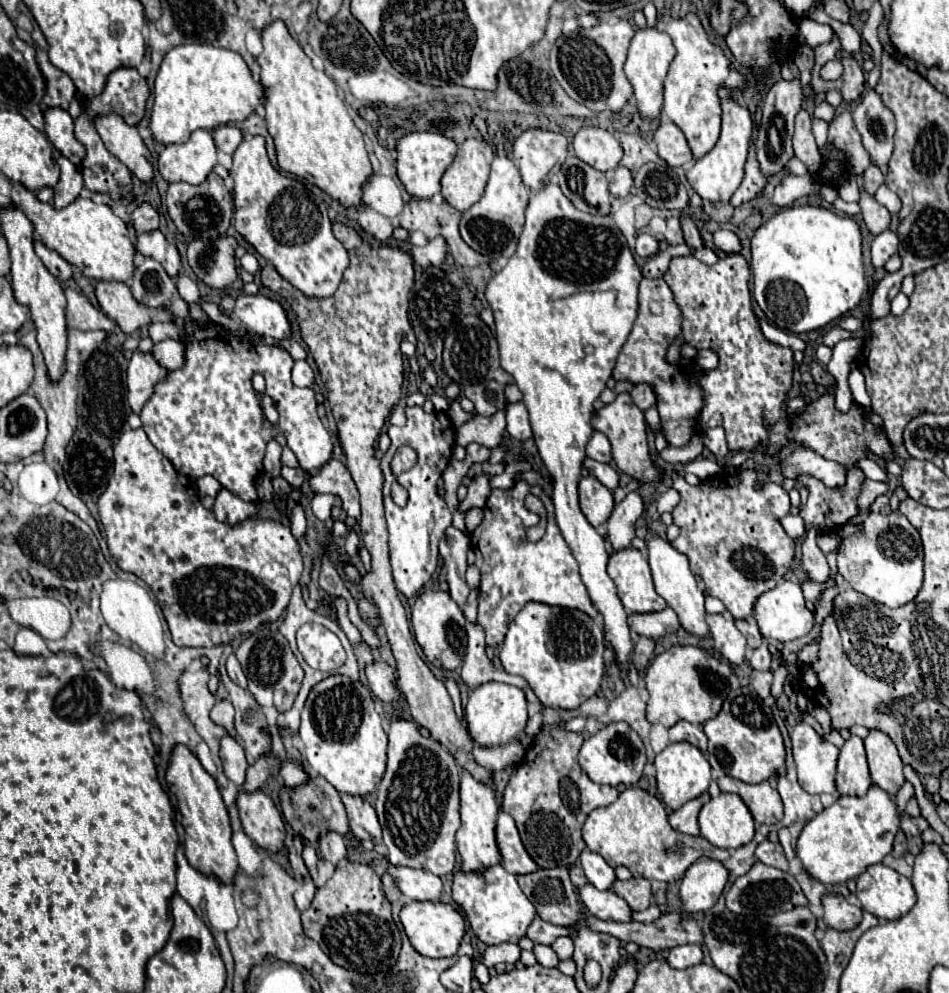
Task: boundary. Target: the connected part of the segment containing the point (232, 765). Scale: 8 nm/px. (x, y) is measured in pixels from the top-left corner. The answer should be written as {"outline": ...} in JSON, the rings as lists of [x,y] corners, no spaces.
{"outline":[[[231,736],[221,740],[221,762],[223,762],[223,770],[225,776],[235,784],[235,786],[243,786],[245,784],[245,770],[247,770],[247,760],[245,760],[245,752],[241,748],[239,742],[235,742]]]}

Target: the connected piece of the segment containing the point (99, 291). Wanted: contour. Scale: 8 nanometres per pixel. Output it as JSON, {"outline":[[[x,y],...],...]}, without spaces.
{"outline":[[[99,280],[95,286],[95,296],[101,310],[117,322],[117,326],[131,334],[141,326],[158,322],[173,322],[172,315],[166,310],[151,310],[139,304],[129,286],[121,282],[103,282]]]}

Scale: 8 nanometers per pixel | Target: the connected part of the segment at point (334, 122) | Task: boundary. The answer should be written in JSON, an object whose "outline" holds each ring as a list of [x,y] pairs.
{"outline":[[[281,20],[263,30],[261,40],[265,50],[257,56],[257,62],[261,64],[261,84],[267,90],[265,120],[275,140],[279,168],[319,186],[345,208],[359,208],[363,204],[363,186],[371,180],[373,166],[363,132],[349,116],[335,82],[313,68]]]}

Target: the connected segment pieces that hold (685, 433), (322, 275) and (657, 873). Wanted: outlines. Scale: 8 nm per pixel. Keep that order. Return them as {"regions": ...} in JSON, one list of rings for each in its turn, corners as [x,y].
{"regions":[[[[643,278],[639,286],[639,314],[629,340],[621,348],[617,366],[613,370],[615,380],[631,380],[633,384],[647,382],[657,394],[657,406],[667,442],[671,446],[683,446],[695,432],[695,418],[703,406],[701,390],[689,378],[689,370],[681,366],[671,366],[665,362],[665,352],[673,338],[681,334],[681,312],[673,300],[673,292],[663,278]]],[[[249,136],[239,144],[233,154],[231,178],[235,230],[307,298],[333,296],[349,266],[349,256],[343,244],[335,240],[327,214],[313,202],[307,186],[271,166],[263,136]]],[[[639,786],[623,790],[613,804],[595,808],[585,820],[583,840],[587,848],[601,854],[609,866],[627,866],[633,876],[665,882],[681,880],[687,868],[701,856],[715,860],[727,860],[729,856],[727,850],[715,848],[701,836],[683,836],[683,832],[675,832],[667,820],[661,800]]]]}

